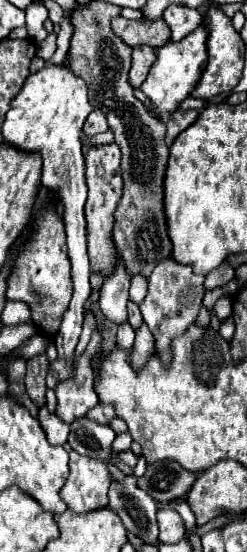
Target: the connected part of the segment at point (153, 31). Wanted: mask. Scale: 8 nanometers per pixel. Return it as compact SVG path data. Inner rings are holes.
M122 16L112 18L112 32L120 36L130 48L134 46L150 46L160 48L170 40L170 30L164 20L148 22L148 20L126 20Z

